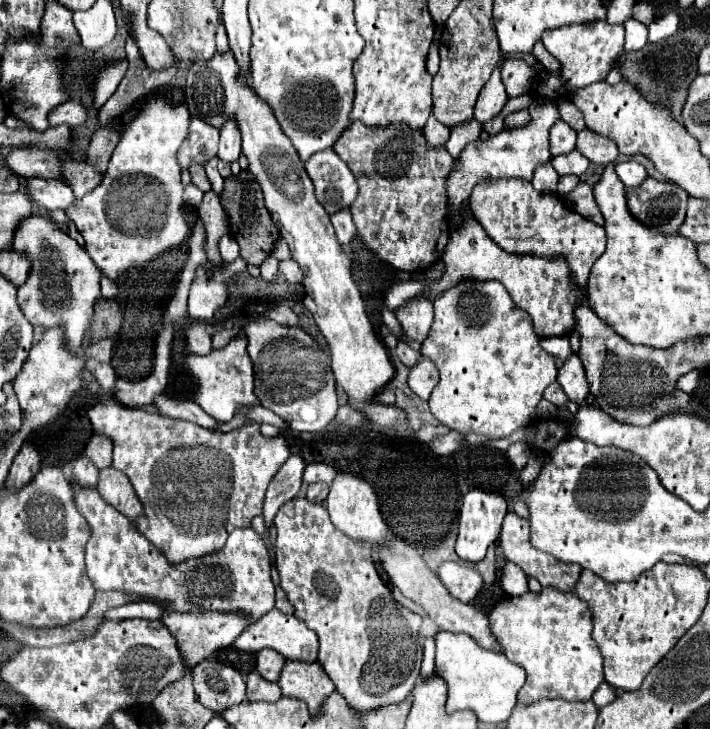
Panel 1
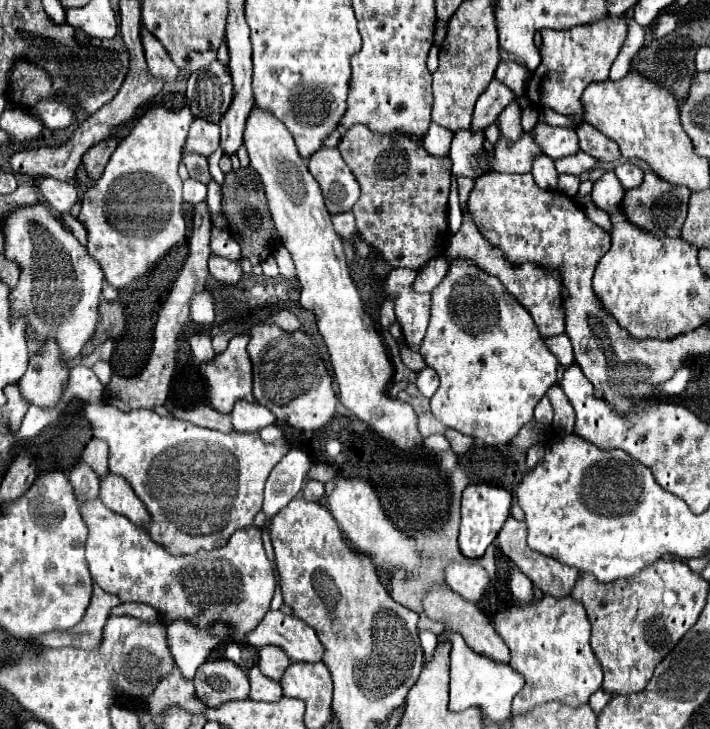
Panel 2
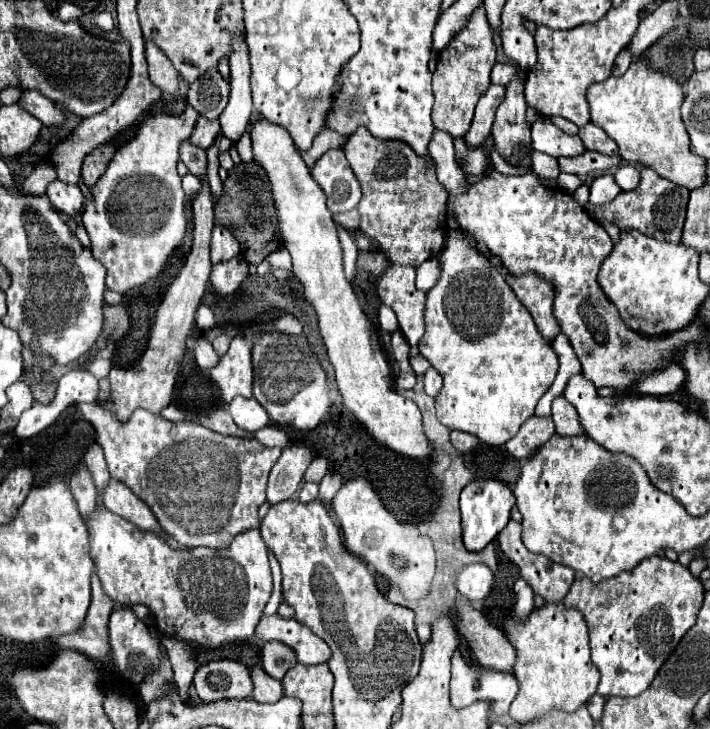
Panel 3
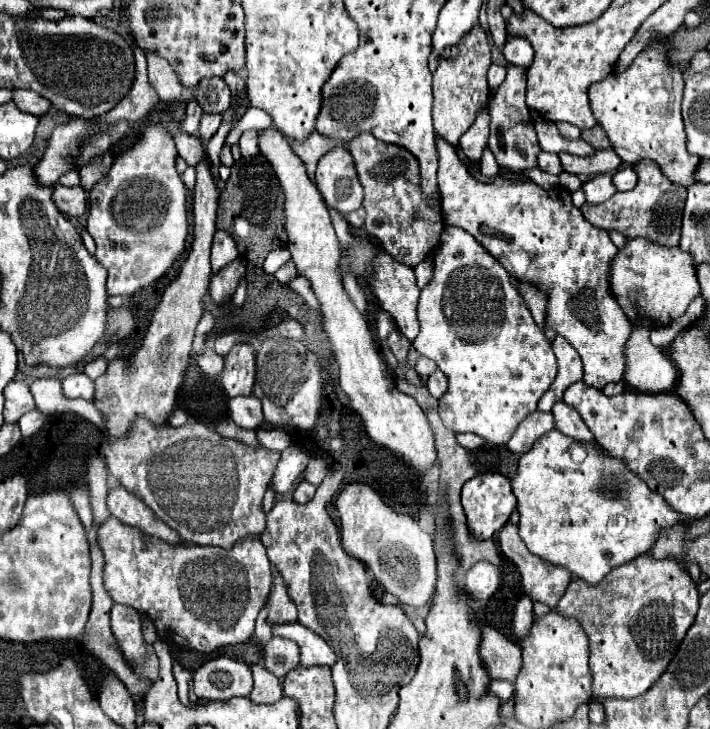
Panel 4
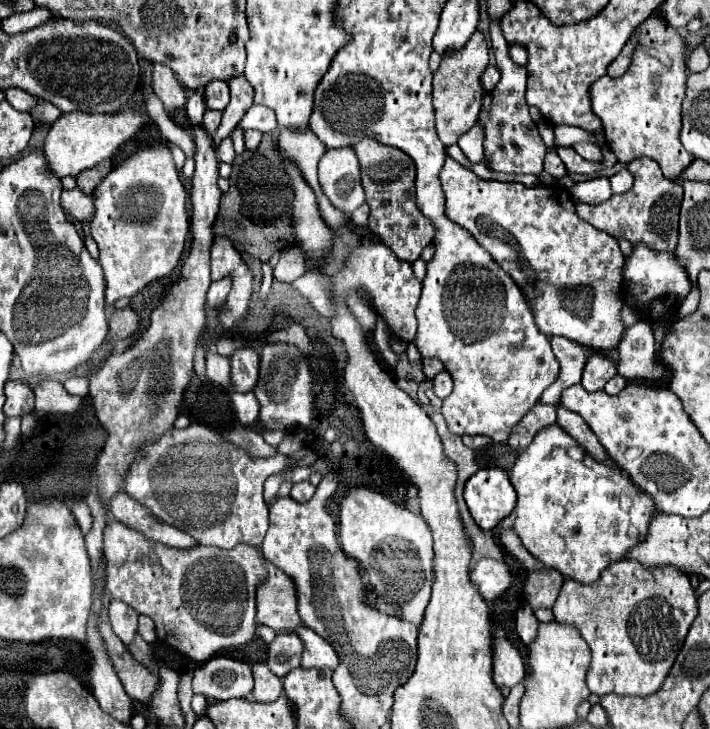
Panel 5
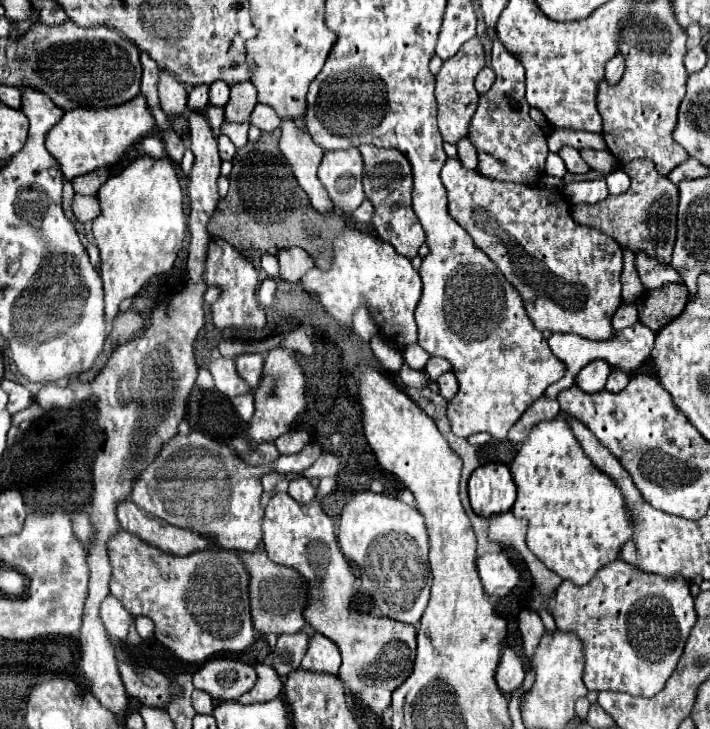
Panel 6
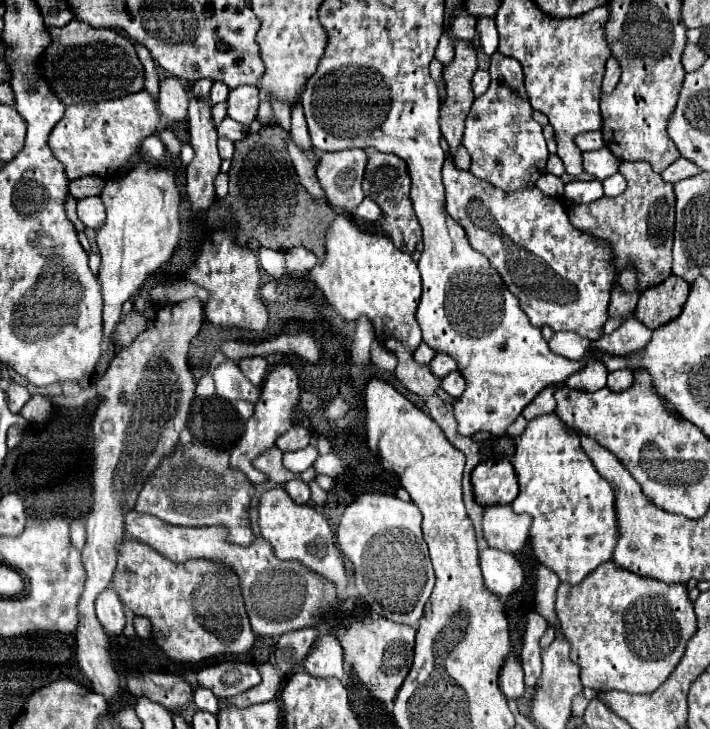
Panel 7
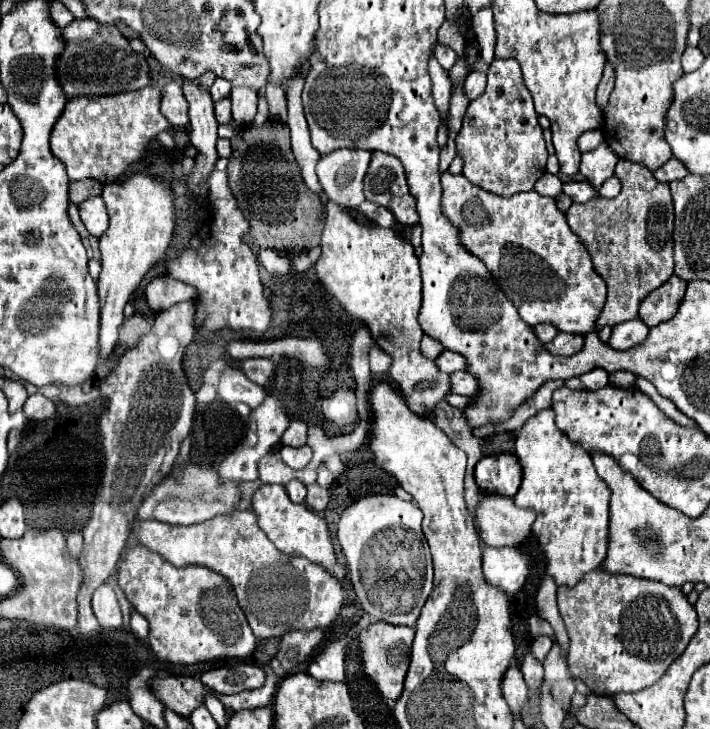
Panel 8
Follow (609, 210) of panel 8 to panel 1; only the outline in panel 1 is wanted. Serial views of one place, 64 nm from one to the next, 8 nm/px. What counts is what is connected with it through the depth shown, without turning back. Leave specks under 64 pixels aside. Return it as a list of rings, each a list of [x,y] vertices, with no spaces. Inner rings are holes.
[[[648,178],[640,186],[628,190],[630,214],[660,234],[676,234],[678,232],[678,228],[682,226],[682,222],[686,218],[686,202],[688,202],[686,190],[672,182],[658,182],[658,180]]]

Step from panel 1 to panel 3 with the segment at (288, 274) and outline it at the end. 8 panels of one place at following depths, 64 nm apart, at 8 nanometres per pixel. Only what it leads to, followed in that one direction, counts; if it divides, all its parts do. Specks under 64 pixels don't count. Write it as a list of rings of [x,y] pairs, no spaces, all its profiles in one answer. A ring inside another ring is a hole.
[[[284,246],[278,248],[278,250],[274,250],[274,252],[270,252],[270,254],[264,258],[264,262],[258,266],[258,274],[266,276],[266,274],[272,272],[272,268],[284,268],[284,270],[290,270],[290,268],[292,268],[290,252],[288,252]]]

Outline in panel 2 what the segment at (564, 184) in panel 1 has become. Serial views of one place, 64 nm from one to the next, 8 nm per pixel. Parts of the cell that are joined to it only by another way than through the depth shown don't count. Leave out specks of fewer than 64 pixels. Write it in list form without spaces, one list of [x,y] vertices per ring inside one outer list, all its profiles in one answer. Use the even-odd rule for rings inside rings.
[[[562,174],[558,178],[558,190],[564,192],[566,196],[574,198],[576,192],[578,192],[578,186],[580,186],[580,178],[578,176],[570,176],[570,174]]]

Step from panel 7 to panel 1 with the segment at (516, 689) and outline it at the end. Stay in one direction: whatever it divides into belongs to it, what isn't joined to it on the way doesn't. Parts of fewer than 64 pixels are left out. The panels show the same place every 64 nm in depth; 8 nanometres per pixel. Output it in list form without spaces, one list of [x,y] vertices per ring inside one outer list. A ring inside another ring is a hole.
[[[392,540],[388,544],[384,544],[380,548],[382,554],[382,564],[386,574],[390,576],[390,582],[400,588],[400,592],[408,598],[412,598],[416,604],[420,604],[424,608],[424,612],[440,626],[440,630],[448,630],[448,632],[462,632],[468,634],[476,644],[480,644],[486,650],[504,654],[504,648],[498,644],[498,640],[492,636],[490,632],[490,624],[488,624],[488,616],[478,610],[472,604],[464,604],[460,600],[456,600],[446,588],[444,584],[438,580],[436,574],[432,574],[426,564],[416,556],[416,552],[404,542],[404,540]]]

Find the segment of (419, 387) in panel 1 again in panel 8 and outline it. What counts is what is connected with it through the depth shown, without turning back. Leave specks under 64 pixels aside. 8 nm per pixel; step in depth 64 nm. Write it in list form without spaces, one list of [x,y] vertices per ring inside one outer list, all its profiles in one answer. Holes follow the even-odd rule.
[[[466,370],[452,374],[452,392],[462,394],[462,396],[472,396],[474,392],[478,392],[478,378]]]

